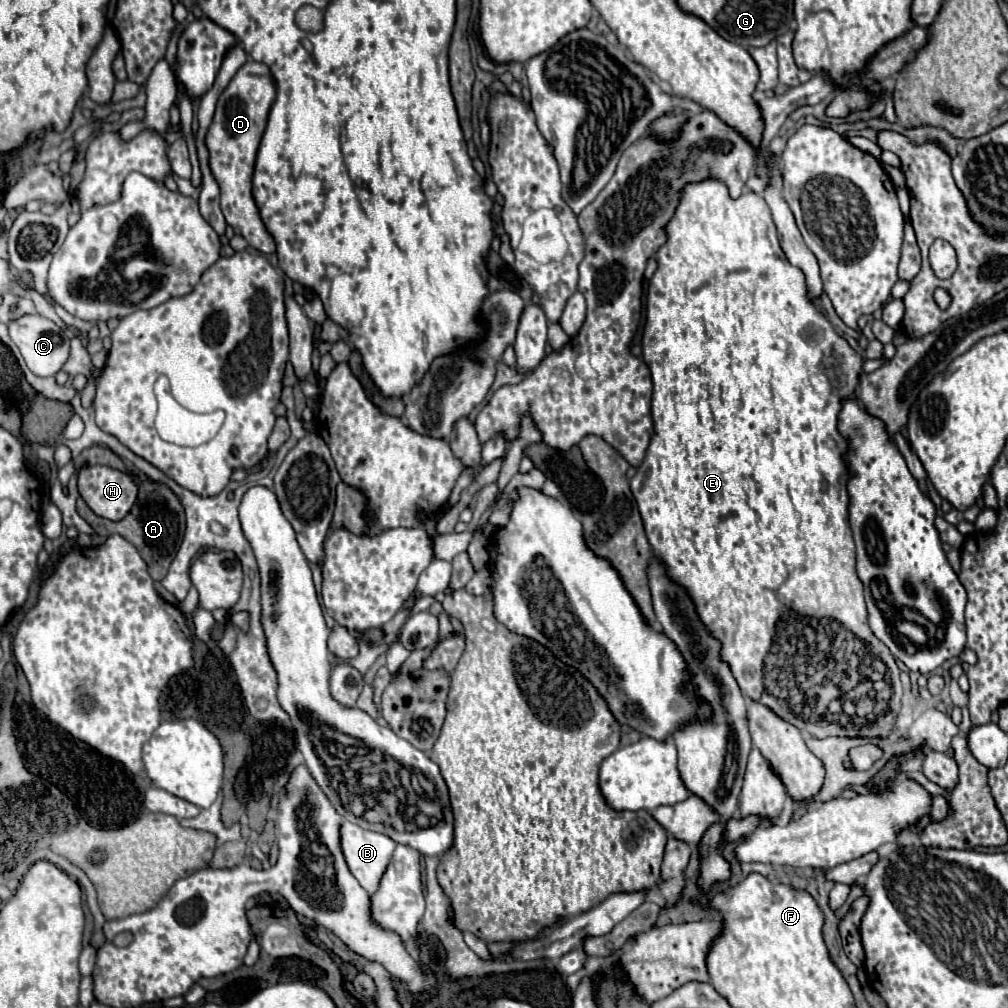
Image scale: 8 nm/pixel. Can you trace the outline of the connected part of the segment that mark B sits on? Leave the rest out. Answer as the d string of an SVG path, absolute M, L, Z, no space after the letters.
M346 821L340 829L340 845L350 873L368 893L374 893L396 843L382 833Z

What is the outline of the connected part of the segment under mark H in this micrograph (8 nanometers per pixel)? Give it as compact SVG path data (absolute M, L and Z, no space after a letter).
M88 465L78 471L78 493L98 517L122 521L138 499L138 479L128 471Z

